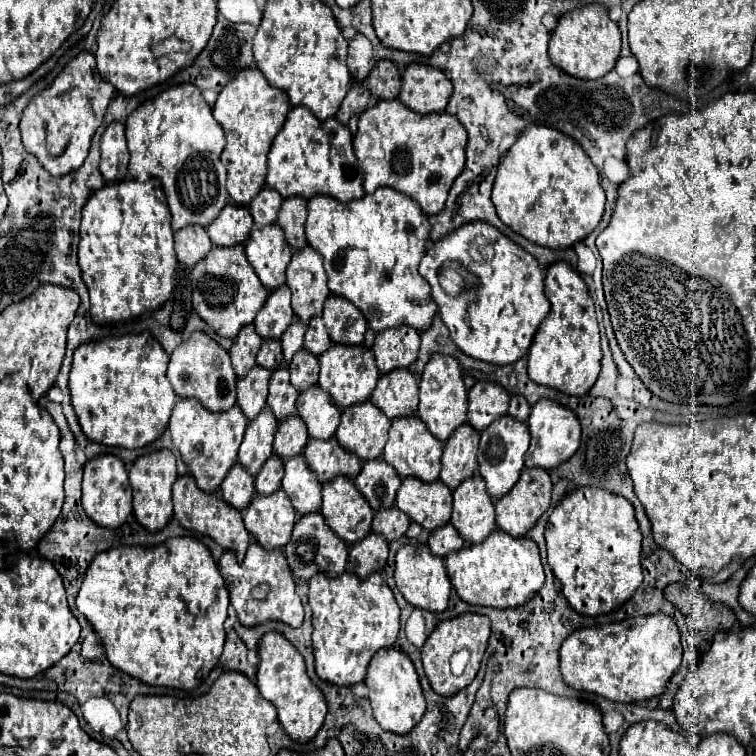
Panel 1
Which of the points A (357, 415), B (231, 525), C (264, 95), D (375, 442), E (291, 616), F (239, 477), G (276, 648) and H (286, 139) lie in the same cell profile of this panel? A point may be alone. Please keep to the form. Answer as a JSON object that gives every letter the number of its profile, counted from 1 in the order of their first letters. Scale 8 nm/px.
{"A":1,"B":2,"C":3,"D":1,"E":4,"F":5,"G":6,"H":7}

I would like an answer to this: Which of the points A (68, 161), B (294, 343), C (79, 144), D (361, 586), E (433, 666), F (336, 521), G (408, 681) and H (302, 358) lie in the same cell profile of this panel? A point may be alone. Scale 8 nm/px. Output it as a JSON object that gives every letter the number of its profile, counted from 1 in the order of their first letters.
{"A":1,"B":2,"C":1,"D":3,"E":4,"F":5,"G":6,"H":7}

